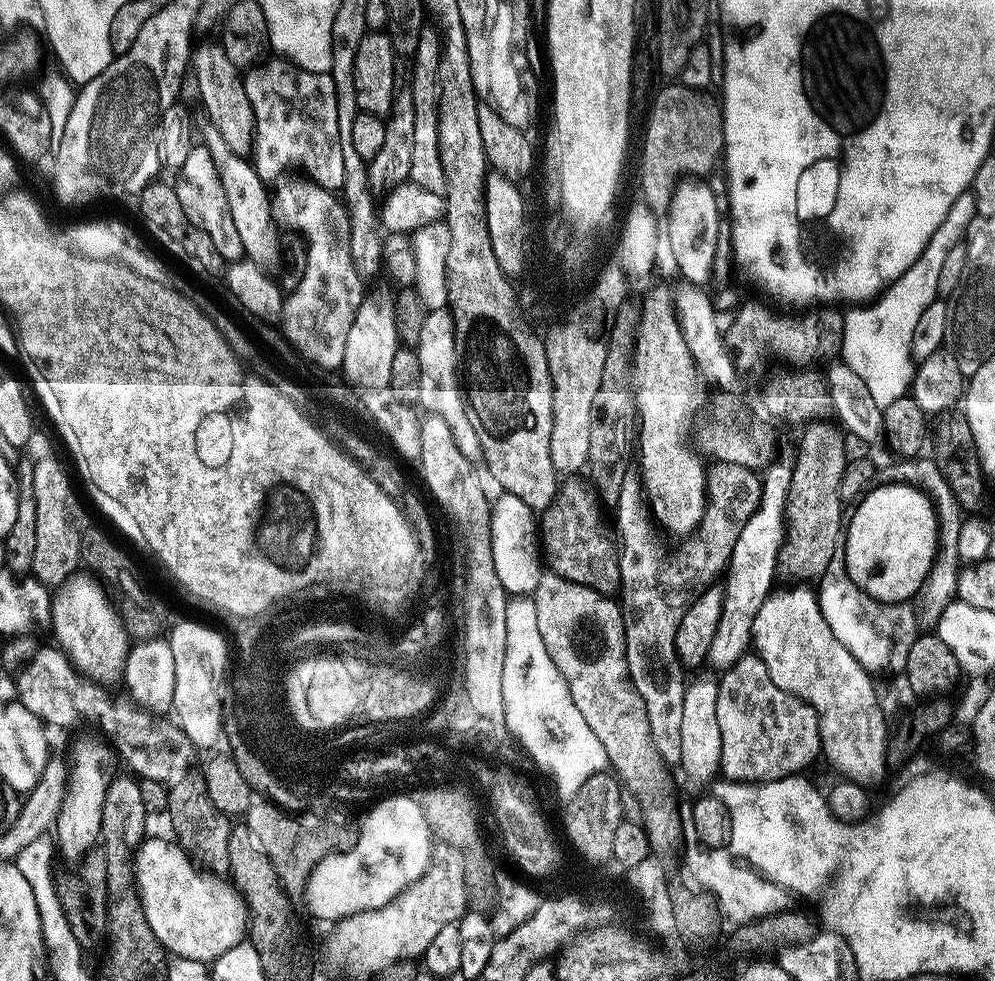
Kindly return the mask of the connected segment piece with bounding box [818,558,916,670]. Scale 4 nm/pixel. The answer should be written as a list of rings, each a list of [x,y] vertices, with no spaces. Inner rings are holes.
[[[837,558],[826,566],[826,570],[818,578],[818,599],[820,609],[824,611],[830,630],[834,630],[834,638],[854,654],[854,658],[862,667],[875,670],[880,668],[892,656],[901,632],[916,624],[916,616],[912,613],[912,604],[885,604],[856,586],[854,578],[850,578],[848,567],[843,558]]]

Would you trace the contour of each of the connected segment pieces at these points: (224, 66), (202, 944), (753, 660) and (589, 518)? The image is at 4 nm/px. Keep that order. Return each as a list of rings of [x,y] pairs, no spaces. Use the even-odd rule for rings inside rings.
[[[219,42],[212,44],[197,43],[191,49],[190,76],[196,79],[196,88],[200,91],[200,100],[204,103],[207,123],[213,124],[222,134],[226,146],[230,150],[240,152],[249,143],[254,131],[255,120],[252,117],[252,107],[246,98],[241,69],[236,67],[230,58],[226,58],[226,50]]]
[[[147,837],[138,844],[132,856],[132,878],[140,893],[143,912],[150,924],[160,947],[169,955],[174,954],[181,961],[196,960],[212,964],[222,954],[241,943],[246,936],[247,913],[243,900],[229,883],[224,883],[212,874],[198,874],[195,863],[178,844],[173,841],[161,842],[158,838]]]
[[[745,654],[728,668],[723,669],[716,689],[718,690],[718,734],[720,735],[720,772],[727,779],[759,784],[767,780],[782,779],[801,773],[802,768],[812,763],[820,750],[820,720],[811,704],[798,699],[794,694],[774,686],[766,666],[759,656]]]
[[[568,478],[559,485],[549,508],[543,509],[538,520],[539,543],[547,567],[570,582],[590,586],[605,594],[619,589],[618,548],[611,532],[600,518],[601,505],[595,491],[580,478]]]

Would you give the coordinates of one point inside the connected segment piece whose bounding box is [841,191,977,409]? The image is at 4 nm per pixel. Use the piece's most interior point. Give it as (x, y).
(877, 344)

